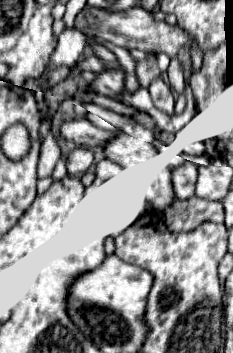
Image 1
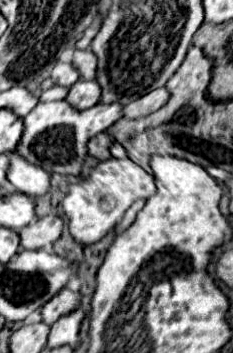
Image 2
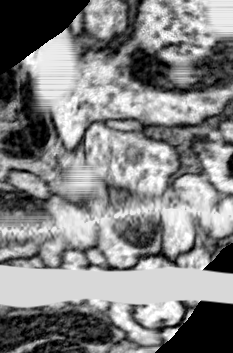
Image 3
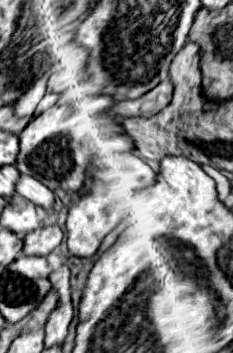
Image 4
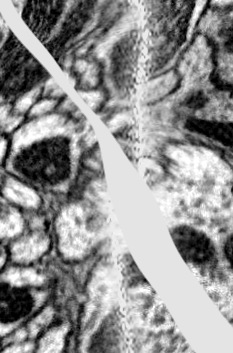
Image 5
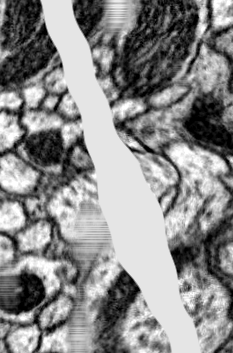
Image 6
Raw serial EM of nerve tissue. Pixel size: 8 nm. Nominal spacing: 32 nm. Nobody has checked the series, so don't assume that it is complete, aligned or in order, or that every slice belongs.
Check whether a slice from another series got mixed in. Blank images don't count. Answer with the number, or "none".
1

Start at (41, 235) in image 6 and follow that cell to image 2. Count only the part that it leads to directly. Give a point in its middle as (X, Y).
(42, 234)

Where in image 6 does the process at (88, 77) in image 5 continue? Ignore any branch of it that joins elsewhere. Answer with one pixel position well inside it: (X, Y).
(105, 56)

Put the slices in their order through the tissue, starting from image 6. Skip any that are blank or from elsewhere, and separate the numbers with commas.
6, 3, 2, 5, 4

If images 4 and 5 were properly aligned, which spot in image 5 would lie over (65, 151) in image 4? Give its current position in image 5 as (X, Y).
(58, 159)

